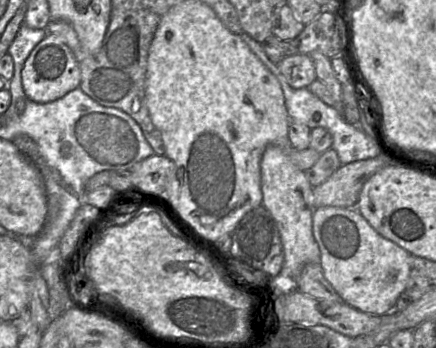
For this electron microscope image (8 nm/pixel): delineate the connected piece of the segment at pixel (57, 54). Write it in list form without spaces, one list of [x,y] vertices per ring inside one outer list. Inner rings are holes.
[[[48,34],[28,56],[22,69],[22,85],[26,96],[37,103],[49,103],[78,88],[81,72],[78,62],[63,39]]]

